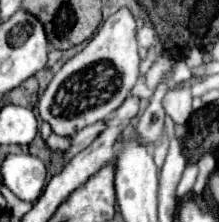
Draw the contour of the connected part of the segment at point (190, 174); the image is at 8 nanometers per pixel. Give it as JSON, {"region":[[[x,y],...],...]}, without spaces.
{"region":[[[196,164],[186,166],[186,170],[184,170],[184,174],[182,174],[182,180],[180,180],[180,186],[178,186],[178,190],[176,190],[176,200],[182,200],[182,198],[192,190],[196,176],[198,176],[198,166],[196,166]]]}

